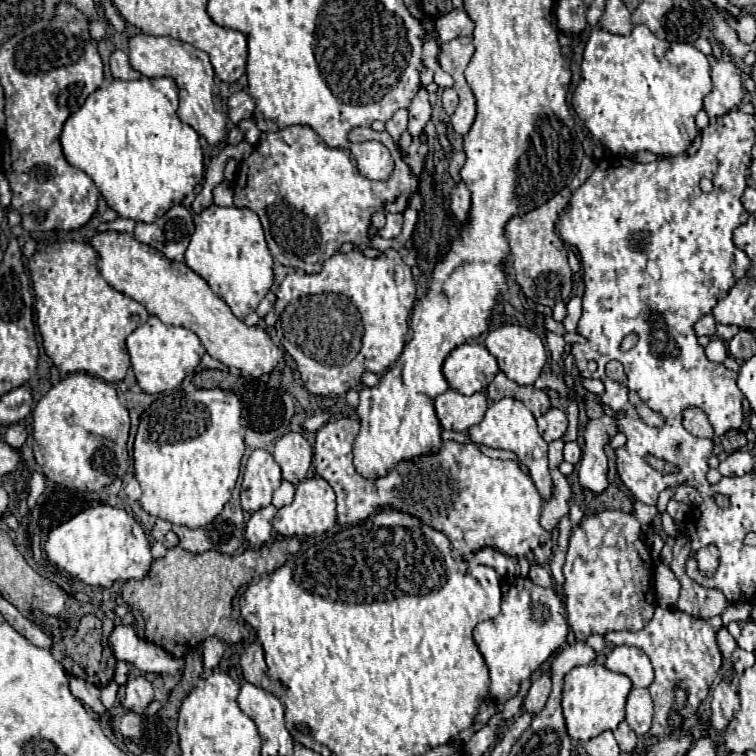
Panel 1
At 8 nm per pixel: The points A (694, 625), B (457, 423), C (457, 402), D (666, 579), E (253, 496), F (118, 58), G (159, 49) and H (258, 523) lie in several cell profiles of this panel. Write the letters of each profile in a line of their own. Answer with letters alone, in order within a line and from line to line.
A
B C
D
E
F
G
H

